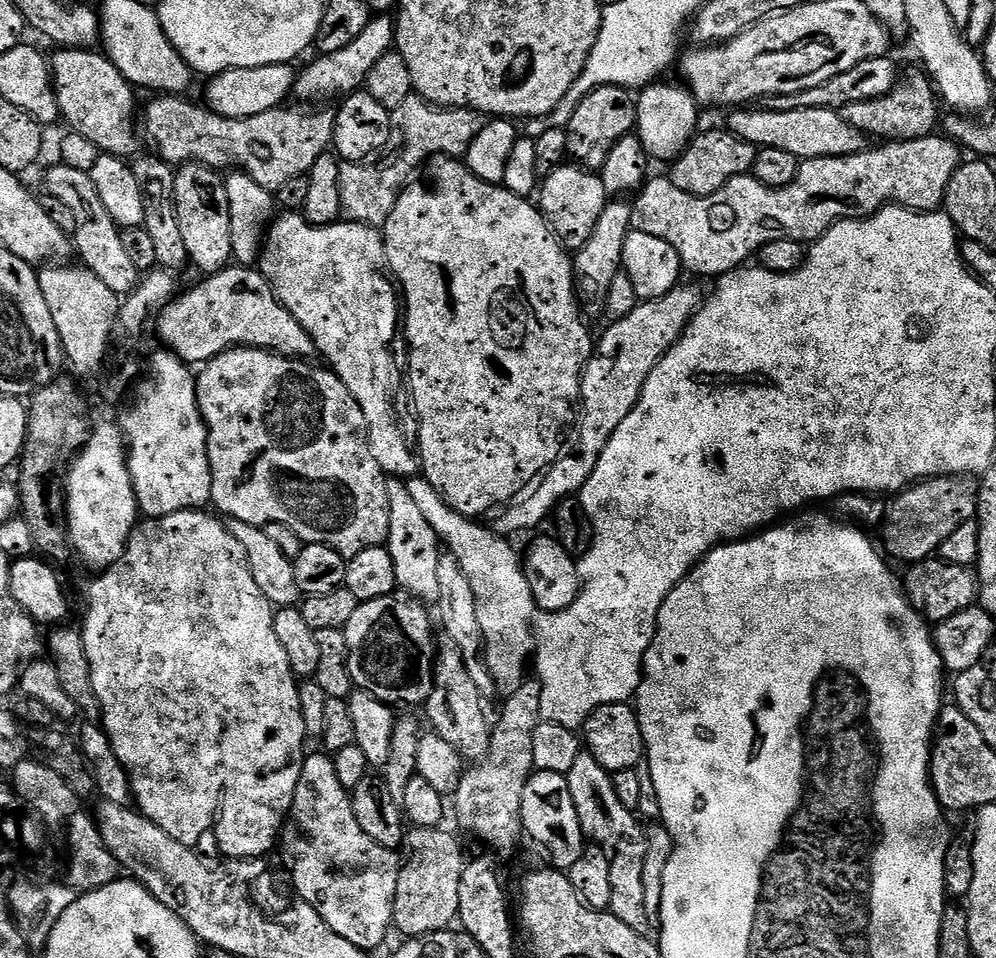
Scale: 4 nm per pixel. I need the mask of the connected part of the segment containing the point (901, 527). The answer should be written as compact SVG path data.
M971 475L931 476L928 480L917 480L909 484L893 499L897 499L893 504L887 505L882 521L883 551L893 561L901 560L904 566L935 557L942 542L946 542L946 538L950 538L958 526L976 519L979 489L979 483Z

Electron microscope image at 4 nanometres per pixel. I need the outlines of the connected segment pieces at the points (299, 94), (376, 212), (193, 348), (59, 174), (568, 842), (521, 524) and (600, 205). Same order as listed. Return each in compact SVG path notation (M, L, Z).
M388 14L377 15L368 23L366 30L362 30L362 34L350 42L350 46L334 50L334 54L317 55L316 60L310 61L304 69L299 69L294 89L295 99L300 102L328 102L331 96L361 91L368 83L371 67L382 58L382 54L393 51L395 42L395 19Z
M415 94L408 96L402 106L391 109L391 113L396 156L390 157L385 164L349 160L340 165L343 215L349 221L369 224L377 230L383 229L402 189L413 179L411 176L423 160L428 162L439 156L463 157L470 142L480 133L482 127L481 113L473 112L471 108L437 108L435 104L429 104Z
M229 266L220 272L203 277L201 284L193 286L189 292L181 291L161 307L154 317L154 328L167 351L189 366L203 366L227 348L267 348L279 356L312 358L317 355L316 344L310 334L290 314L287 306L279 300L263 274L252 266Z
M56 162L54 166L44 176L44 184L47 195L58 198L65 206L74 214L74 252L78 257L79 263L83 267L88 268L94 274L98 274L98 278L105 286L110 286L110 290L114 290L114 294L118 297L125 297L129 292L134 291L136 285L142 279L142 273L138 266L134 266L133 260L130 259L128 251L122 247L122 229L119 224L114 222L114 218L110 218L110 214L106 211L106 205L102 203L102 198L98 198L98 190L94 190L94 182L89 178L88 173L82 170L73 170L71 166Z
M533 771L532 777L526 782L526 790L522 790L522 822L524 831L533 836L542 847L548 851L551 867L557 870L567 870L582 858L586 847L586 837L582 826L578 822L578 810L574 810L574 798L570 798L568 777L562 772Z
M686 284L670 290L670 294L662 294L662 298L639 301L636 308L626 314L626 318L611 321L607 325L609 328L598 336L594 352L598 360L600 356L600 364L593 363L585 368L583 376L580 377L582 408L584 404L580 437L576 440L576 448L580 452L569 451L561 455L560 459L523 493L522 499L511 501L512 509L501 518L498 525L501 533L528 532L531 528L538 527L547 516L549 519L555 513L561 500L575 497L584 487L606 442L610 442L614 430L618 430L618 426L626 422L626 414L630 414L630 410L634 410L634 406L640 401L646 378L650 378L654 366L658 366L660 359L678 342L684 327L704 303L706 296L705 293L700 293L699 286Z
M566 162L543 177L538 189L539 196L538 207L545 222L552 227L553 234L560 239L561 244L569 250L581 248L588 241L590 234L594 234L598 218L602 218L602 210L610 203L600 175L572 162Z

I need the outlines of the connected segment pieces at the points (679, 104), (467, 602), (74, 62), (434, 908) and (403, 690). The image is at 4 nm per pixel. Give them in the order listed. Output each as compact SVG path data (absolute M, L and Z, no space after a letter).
M664 83L650 84L636 96L634 132L635 135L639 136L642 146L653 161L671 162L688 149L693 136L697 135L696 123L700 120L702 108L693 92L683 83Z
M451 554L441 555L438 562L438 583L439 597L435 600L434 608L440 611L440 620L446 632L444 634L447 639L454 641L459 650L462 651L463 664L470 671L470 678L478 687L480 696L485 700L491 700L496 692L498 693L498 685L483 656L486 645L481 623L478 622L478 606L474 598L474 590L466 578L466 574L462 574L462 566L458 564L455 556Z
M60 48L56 50L56 53L51 53L50 67L52 69L52 89L56 92L58 98L58 106L60 107L60 114L63 123L68 123L67 127L73 132L82 134L82 138L90 138L90 142L94 142L99 146L101 153L110 156L119 156L121 158L132 158L137 155L138 149L136 149L136 128L138 132L138 124L132 121L132 115L136 112L136 95L138 95L137 89L131 82L126 79L124 75L118 70L118 66L114 66L114 62L109 60L107 55L100 50L89 50L86 48Z
M443 827L413 828L406 832L406 859L398 874L398 890L394 898L392 923L406 938L429 936L432 932L451 929L457 923L458 886L462 886L462 874L466 863L460 840Z
M403 590L365 600L354 610L344 628L344 637L352 682L359 691L369 692L393 706L427 705L432 687L436 685L432 620L427 610L416 596Z

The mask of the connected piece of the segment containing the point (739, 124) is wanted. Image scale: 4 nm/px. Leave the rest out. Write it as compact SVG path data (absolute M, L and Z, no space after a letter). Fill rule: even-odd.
M744 106L729 118L727 131L739 140L757 149L773 148L794 154L801 162L814 158L849 156L865 151L869 147L869 137L862 130L856 130L840 116L834 108L807 108L806 110L770 110L767 106Z

